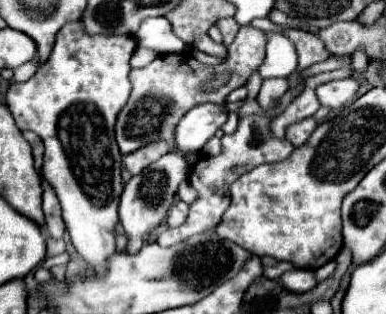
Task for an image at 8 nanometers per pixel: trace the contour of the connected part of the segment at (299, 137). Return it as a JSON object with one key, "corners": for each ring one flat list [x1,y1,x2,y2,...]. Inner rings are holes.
{"corners":[[306,117,306,119,298,121,298,123,292,123,292,125,286,127,286,139,294,147,300,147,312,135,312,131,316,129,316,125,318,125,318,121,314,117]]}

